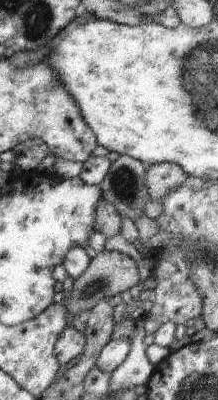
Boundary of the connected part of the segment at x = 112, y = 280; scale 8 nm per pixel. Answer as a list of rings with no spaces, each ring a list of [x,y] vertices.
[[[106,249],[97,253],[88,264],[87,270],[79,278],[76,278],[74,282],[73,290],[69,294],[69,305],[66,308],[66,326],[71,327],[70,322],[76,315],[84,318],[87,311],[90,311],[93,306],[106,297],[117,296],[125,292],[125,290],[136,292],[141,287],[139,280],[141,278],[137,271],[137,265],[126,253]]]

